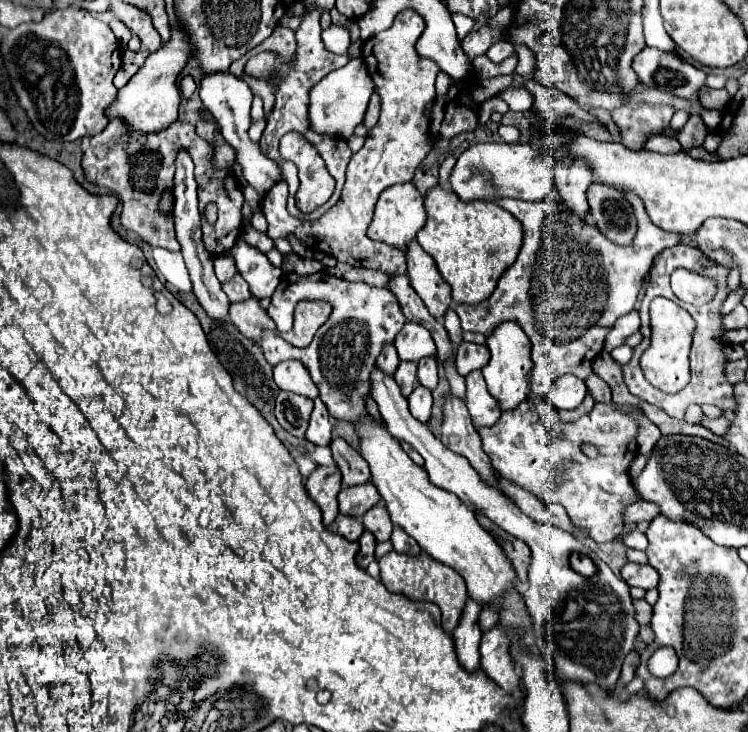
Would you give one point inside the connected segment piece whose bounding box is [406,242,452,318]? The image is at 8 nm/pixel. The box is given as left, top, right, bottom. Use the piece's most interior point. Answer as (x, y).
(425, 279)

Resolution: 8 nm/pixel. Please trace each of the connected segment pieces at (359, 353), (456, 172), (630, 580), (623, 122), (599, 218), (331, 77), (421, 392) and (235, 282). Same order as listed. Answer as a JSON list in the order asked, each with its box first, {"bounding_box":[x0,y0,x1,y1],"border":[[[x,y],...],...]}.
[{"bounding_box":[260,270,406,422],"border":[[[326,270],[310,276],[284,274],[268,308],[270,318],[276,324],[292,324],[294,306],[302,300],[324,300],[332,304],[332,314],[324,326],[316,332],[314,340],[306,348],[294,348],[274,332],[264,332],[260,348],[266,360],[276,366],[284,360],[298,360],[306,366],[312,382],[320,390],[320,398],[334,418],[356,422],[364,412],[364,396],[370,394],[370,372],[376,366],[376,358],[384,342],[392,342],[404,326],[406,318],[388,288],[376,288],[364,282],[348,282],[330,276]]]},{"bounding_box":[452,142,554,202],"border":[[[484,142],[474,144],[460,154],[452,174],[452,190],[466,202],[470,200],[496,200],[496,198],[518,198],[518,200],[544,200],[554,188],[552,168],[542,160],[542,154],[530,144],[506,144],[506,142]]]},{"bounding_box":[620,562,660,590],"border":[[[626,562],[620,568],[620,578],[628,586],[636,586],[636,588],[642,588],[642,590],[650,590],[650,588],[656,588],[658,586],[658,578],[660,576],[648,564],[632,564],[632,562]]]},{"bounding_box":[612,104,676,150],"border":[[[644,104],[638,108],[620,106],[612,112],[614,124],[620,128],[622,144],[630,150],[640,150],[644,142],[664,130],[676,110],[668,104]]]},{"bounding_box":[588,182,636,246],"border":[[[592,182],[588,188],[588,206],[594,224],[612,242],[626,246],[636,234],[636,218],[630,202],[614,186]]]},{"bounding_box":[310,58,374,138],"border":[[[352,58],[346,66],[330,72],[324,76],[312,90],[310,90],[310,122],[312,130],[318,134],[338,134],[342,138],[350,138],[354,128],[364,120],[364,112],[368,108],[370,96],[374,92],[372,76],[364,66],[362,58]]]},{"bounding_box":[408,386,432,424],"border":[[[416,386],[416,390],[408,396],[408,404],[410,404],[410,412],[416,420],[420,420],[422,424],[430,422],[430,410],[432,410],[432,392],[426,390],[424,386]]]},{"bounding_box":[222,274,250,302],"border":[[[234,274],[232,280],[222,282],[222,290],[224,290],[226,296],[230,298],[230,302],[242,302],[242,300],[248,300],[248,298],[250,298],[250,294],[248,294],[248,284],[242,280],[240,274]]]}]

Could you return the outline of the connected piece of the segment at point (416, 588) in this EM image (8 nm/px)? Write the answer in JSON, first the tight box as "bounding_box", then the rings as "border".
{"bounding_box":[378,550,466,634],"border":[[[394,550],[388,552],[386,556],[382,556],[378,560],[378,566],[380,566],[380,578],[390,592],[398,592],[398,594],[406,594],[408,598],[428,600],[428,602],[438,604],[442,610],[444,630],[450,634],[456,628],[464,602],[466,602],[466,584],[456,570],[452,570],[450,566],[446,566],[442,562],[436,562],[426,552],[422,552],[418,556],[410,556],[410,554],[400,554]]]}

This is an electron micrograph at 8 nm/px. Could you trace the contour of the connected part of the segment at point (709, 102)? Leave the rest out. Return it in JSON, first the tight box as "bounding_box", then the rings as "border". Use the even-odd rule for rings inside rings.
{"bounding_box":[700,88,730,108],"border":[[[702,88],[700,92],[700,104],[704,106],[704,108],[724,108],[726,104],[728,104],[728,100],[730,100],[730,94],[722,88],[722,90],[712,90],[712,88]]]}

